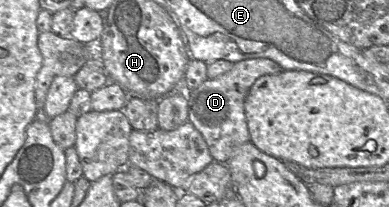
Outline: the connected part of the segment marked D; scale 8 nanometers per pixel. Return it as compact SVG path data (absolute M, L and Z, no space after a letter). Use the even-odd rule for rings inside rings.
M252 58L234 63L226 73L207 79L188 95L188 121L202 134L214 161L226 164L235 148L249 142L250 134L245 116L245 98L254 82L261 76L277 74L283 69L268 58Z

